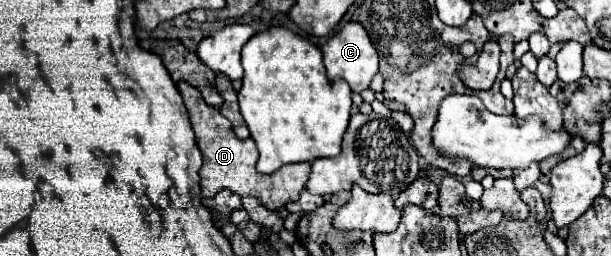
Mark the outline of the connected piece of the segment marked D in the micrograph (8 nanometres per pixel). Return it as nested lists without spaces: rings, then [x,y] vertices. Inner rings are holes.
[[[186,80],[178,82],[180,94],[184,98],[184,104],[190,112],[190,120],[192,120],[192,128],[196,134],[196,142],[198,148],[202,150],[204,156],[204,164],[202,164],[202,196],[210,198],[214,196],[218,190],[232,190],[238,196],[254,196],[262,202],[264,208],[268,210],[278,210],[282,206],[286,206],[288,202],[294,202],[300,192],[306,188],[306,182],[310,178],[310,164],[302,162],[302,164],[290,164],[286,168],[282,168],[282,174],[258,174],[256,172],[256,160],[258,160],[258,150],[254,140],[240,140],[238,136],[234,136],[232,124],[230,120],[226,120],[226,116],[222,116],[222,112],[216,106],[210,106],[202,100],[202,94],[198,92],[198,88],[190,86]]]

